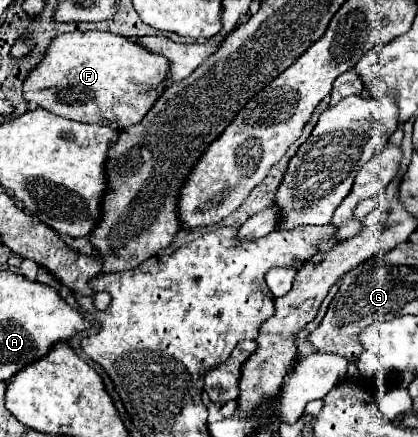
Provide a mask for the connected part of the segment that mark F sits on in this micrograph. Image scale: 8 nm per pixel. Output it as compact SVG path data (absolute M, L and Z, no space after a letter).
M74 31L60 33L52 37L42 61L28 73L24 79L24 99L34 103L54 115L62 115L72 121L82 121L90 125L114 125L114 129L126 129L142 121L142 117L150 111L156 99L162 93L162 81L168 75L168 61L164 57L142 49L126 37L108 33L108 31Z

